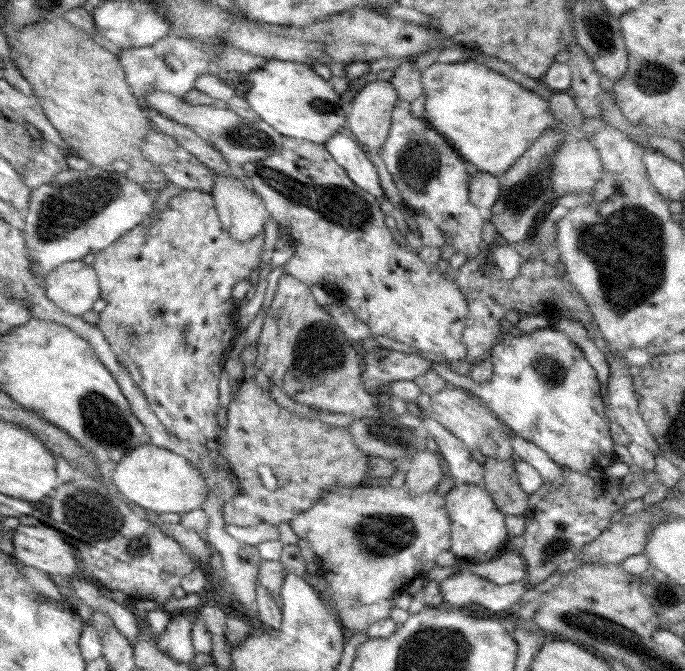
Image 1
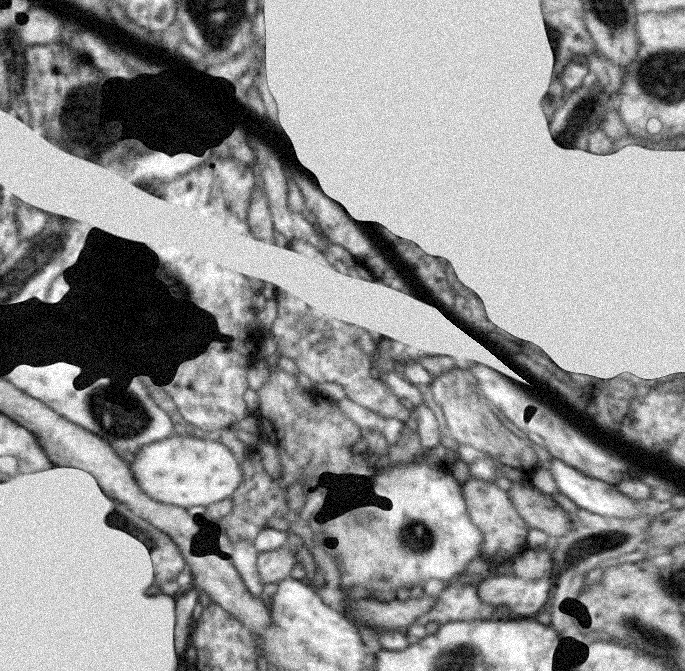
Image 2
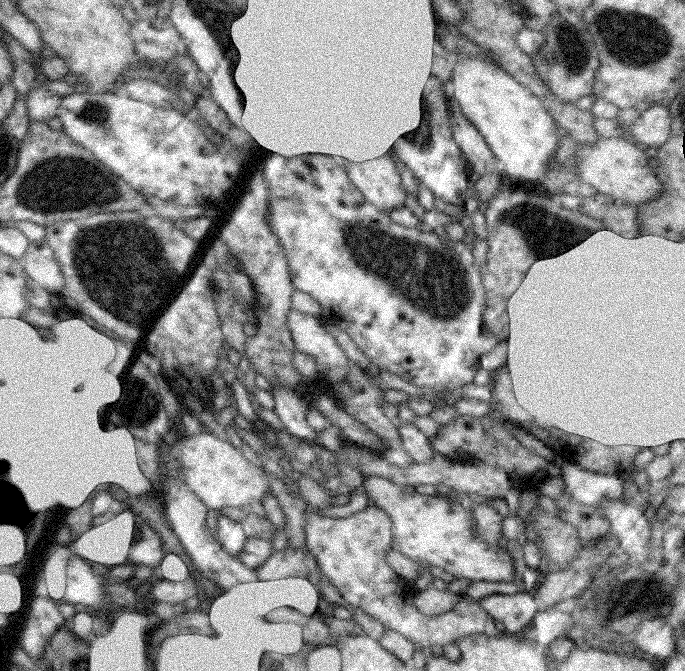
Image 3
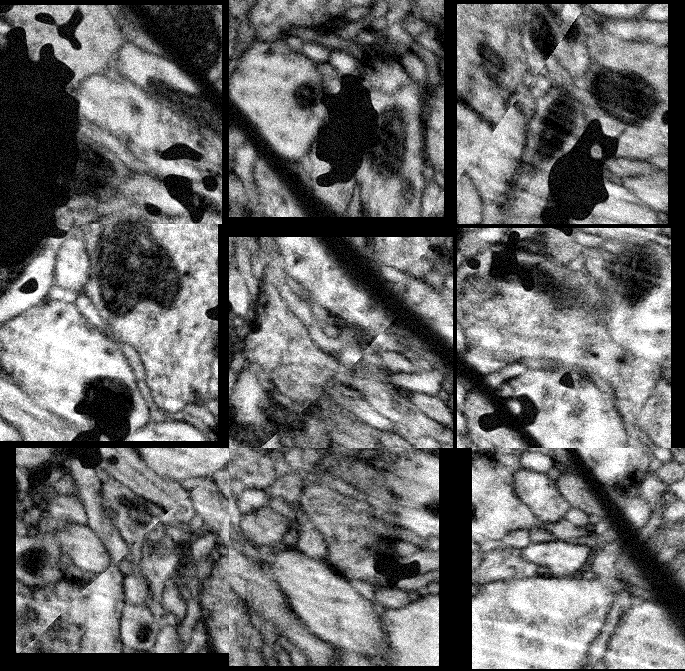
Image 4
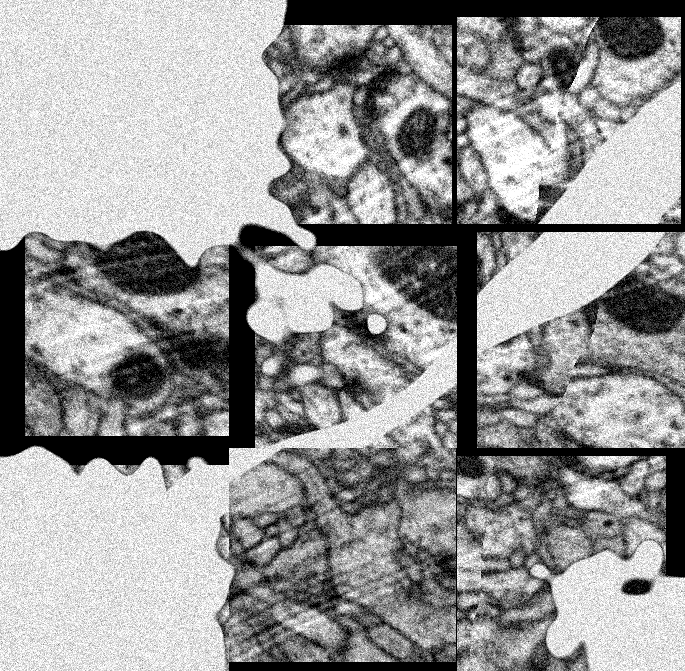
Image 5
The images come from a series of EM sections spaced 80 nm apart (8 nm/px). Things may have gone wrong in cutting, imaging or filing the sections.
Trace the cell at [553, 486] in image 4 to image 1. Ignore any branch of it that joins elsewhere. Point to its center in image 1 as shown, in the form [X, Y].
[478, 532]

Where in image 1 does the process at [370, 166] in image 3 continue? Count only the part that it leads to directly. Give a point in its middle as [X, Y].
[370, 121]

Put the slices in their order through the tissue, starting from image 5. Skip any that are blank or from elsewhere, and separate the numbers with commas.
5, 3, 4, 2, 1

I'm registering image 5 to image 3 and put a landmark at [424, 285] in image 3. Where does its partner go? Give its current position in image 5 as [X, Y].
[435, 285]

